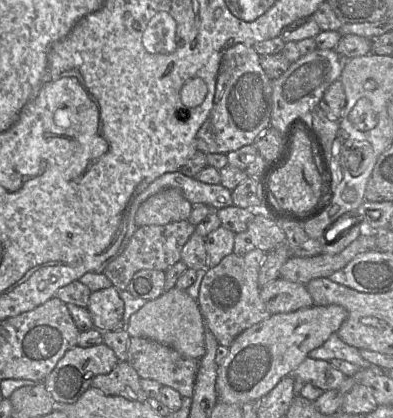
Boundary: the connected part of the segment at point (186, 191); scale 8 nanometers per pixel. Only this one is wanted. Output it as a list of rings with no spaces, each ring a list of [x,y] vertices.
[[[181,171],[165,173],[150,183],[137,196],[131,209],[129,209],[126,233],[118,252],[122,252],[126,248],[129,237],[138,229],[135,223],[135,214],[139,206],[150,196],[168,188],[179,189],[192,204],[203,203],[218,210],[233,205],[232,191],[222,184],[206,184],[186,176]]]

